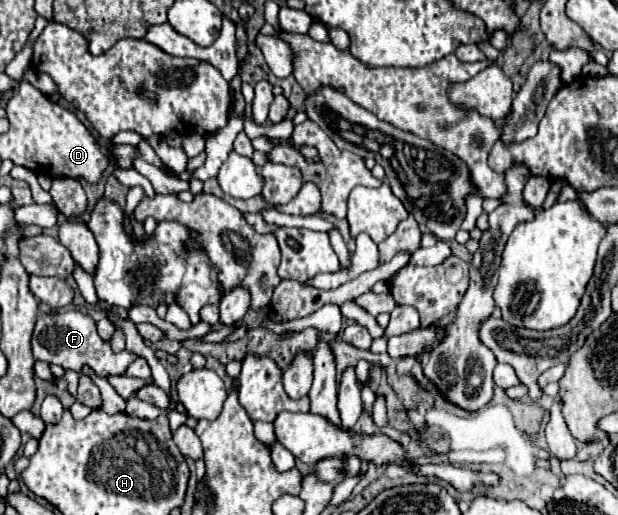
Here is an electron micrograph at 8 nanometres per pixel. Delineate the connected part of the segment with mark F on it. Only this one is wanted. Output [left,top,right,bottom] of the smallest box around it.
[31,309,137,377]

